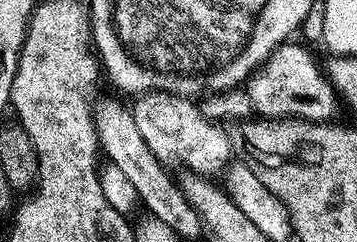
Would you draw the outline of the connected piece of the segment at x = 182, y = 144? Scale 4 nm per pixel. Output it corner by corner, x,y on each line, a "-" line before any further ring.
147,92
135,101
131,110
133,120
141,131
141,137
149,146
149,152
167,168
184,166
195,176
211,176
228,169
227,161
233,154
233,138
222,125
209,122
202,109
194,101
178,94

